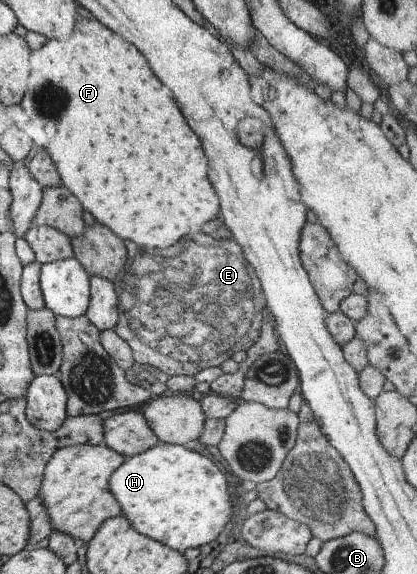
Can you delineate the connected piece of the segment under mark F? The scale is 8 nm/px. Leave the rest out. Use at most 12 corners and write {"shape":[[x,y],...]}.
{"shape":[[95,20],[29,55],[62,185],[170,250],[219,214],[201,142]]}

